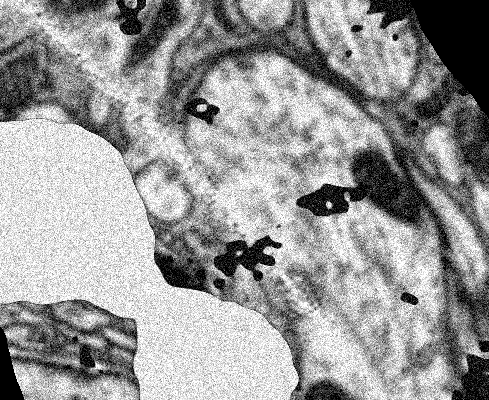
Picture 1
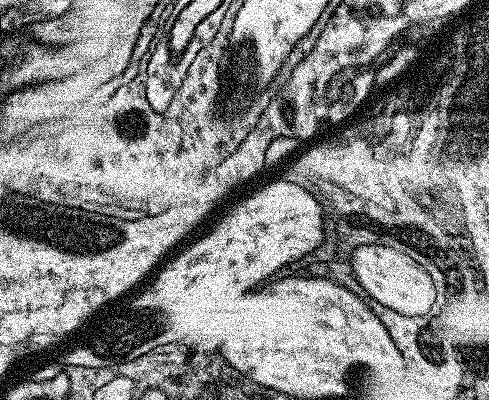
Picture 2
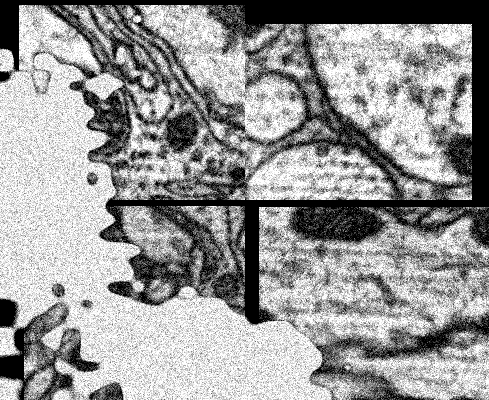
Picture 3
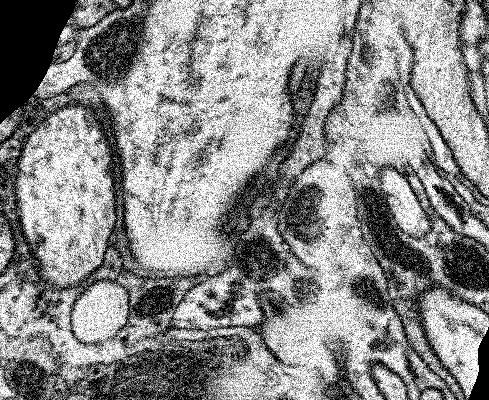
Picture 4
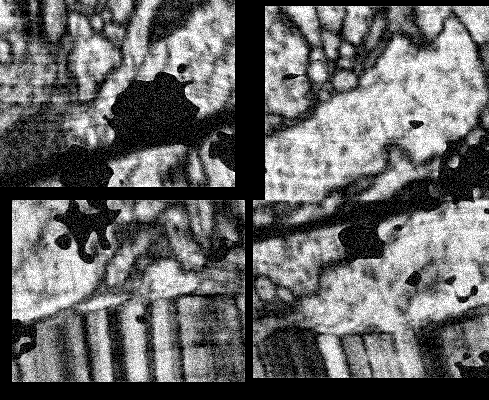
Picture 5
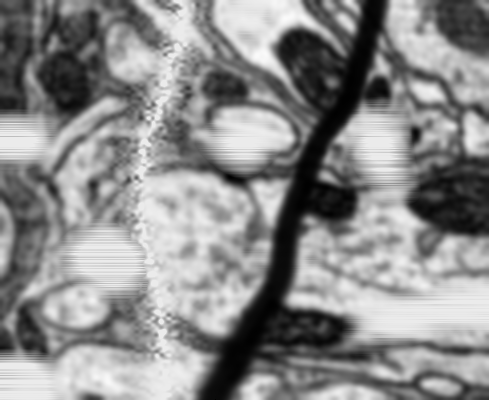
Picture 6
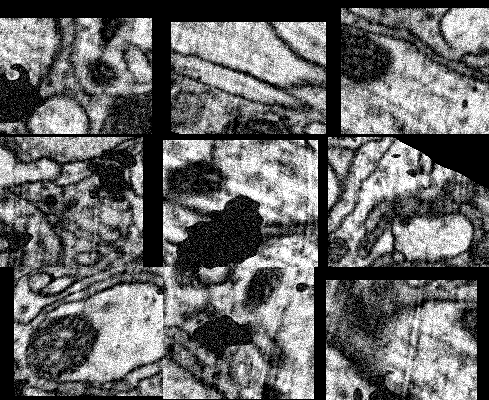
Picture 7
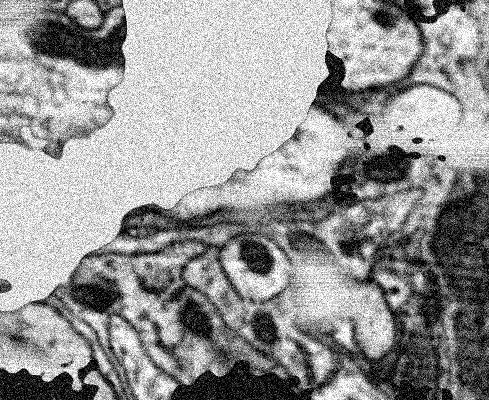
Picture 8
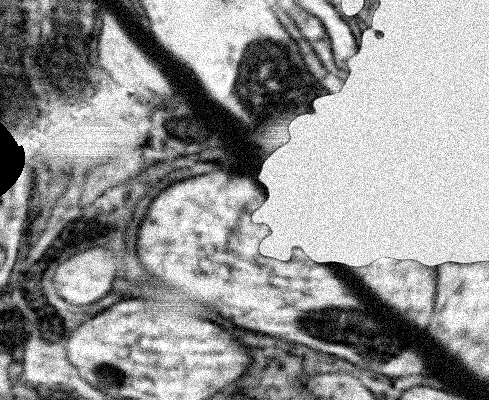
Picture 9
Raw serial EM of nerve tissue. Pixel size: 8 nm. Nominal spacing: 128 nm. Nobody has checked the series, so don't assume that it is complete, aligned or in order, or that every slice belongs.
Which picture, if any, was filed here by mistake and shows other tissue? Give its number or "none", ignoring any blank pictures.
5

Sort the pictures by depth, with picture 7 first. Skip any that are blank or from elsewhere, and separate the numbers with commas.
7, 3, 1, 6, 9, 2, 8, 4

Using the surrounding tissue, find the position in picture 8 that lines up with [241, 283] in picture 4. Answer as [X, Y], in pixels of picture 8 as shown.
[321, 234]

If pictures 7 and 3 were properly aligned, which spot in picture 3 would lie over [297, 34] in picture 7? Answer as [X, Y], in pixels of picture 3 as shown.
[313, 324]

